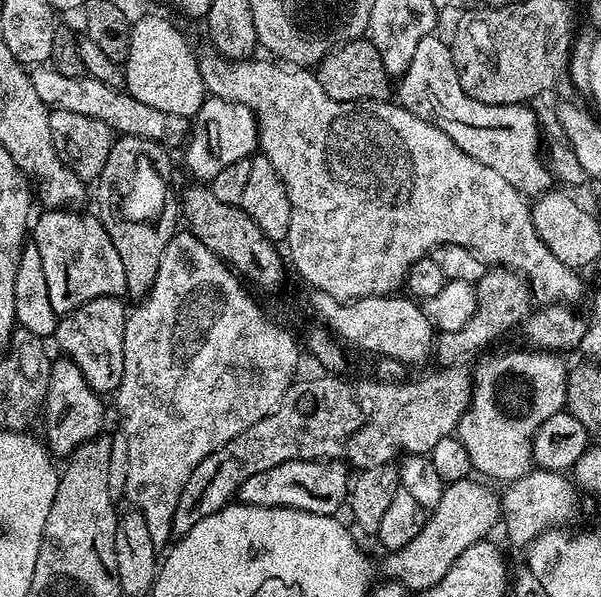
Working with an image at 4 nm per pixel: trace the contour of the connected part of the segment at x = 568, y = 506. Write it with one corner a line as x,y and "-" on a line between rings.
535,467
521,479
510,482
504,489
507,490
502,490
501,493
501,529
507,532
508,539
517,545
515,547
530,546
531,542
538,539
542,533
546,533
548,529
567,527
579,509
580,490
574,480
563,473
550,473
547,469

